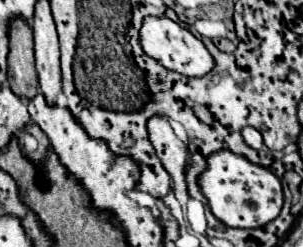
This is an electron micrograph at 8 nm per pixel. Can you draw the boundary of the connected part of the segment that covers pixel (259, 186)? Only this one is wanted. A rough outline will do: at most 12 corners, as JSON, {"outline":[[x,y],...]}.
{"outline":[[231,150],[197,182],[229,228],[261,228],[283,208],[281,180]]}

